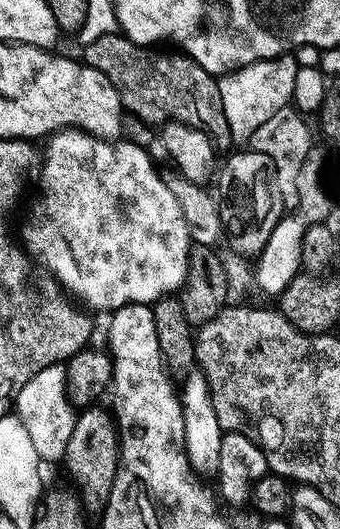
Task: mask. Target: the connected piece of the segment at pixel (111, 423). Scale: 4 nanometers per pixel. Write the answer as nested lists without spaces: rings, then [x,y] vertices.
[[[92,406],[76,415],[73,434],[69,434],[69,446],[65,446],[61,464],[71,475],[70,483],[82,507],[88,513],[105,511],[119,469],[119,429],[115,427],[115,417],[108,409],[106,412],[103,406]]]

